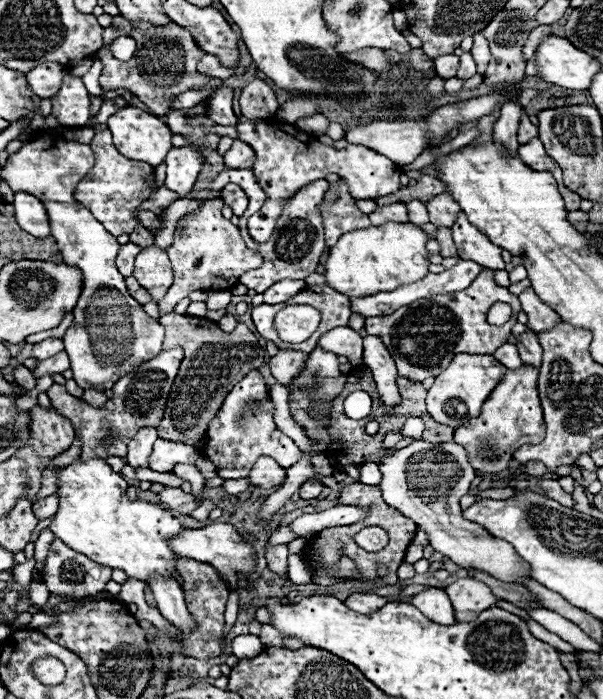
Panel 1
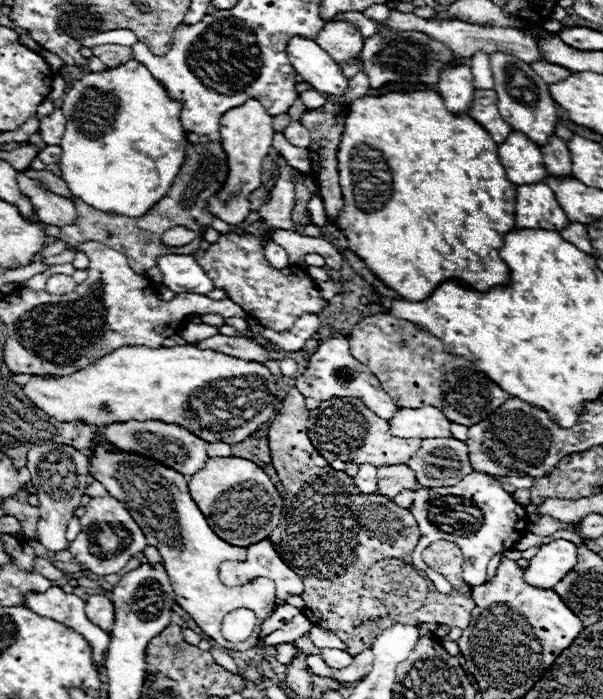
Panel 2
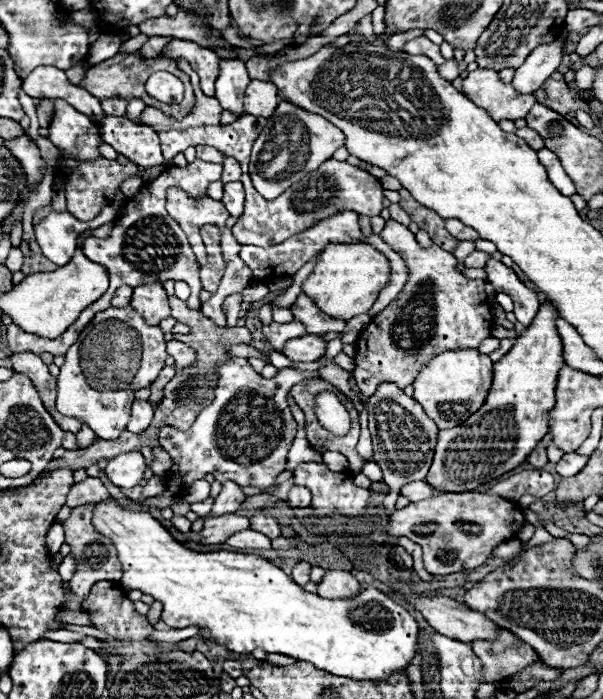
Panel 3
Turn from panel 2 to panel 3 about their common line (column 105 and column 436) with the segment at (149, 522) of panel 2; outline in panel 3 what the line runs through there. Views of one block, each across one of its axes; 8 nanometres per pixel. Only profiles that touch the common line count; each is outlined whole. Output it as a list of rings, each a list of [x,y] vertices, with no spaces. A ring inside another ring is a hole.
[[[544,302],[544,304],[540,306],[540,310],[538,310],[538,314],[536,314],[536,318],[534,318],[534,322],[532,322],[532,326],[528,326],[526,332],[522,332],[522,334],[516,338],[512,350],[510,350],[502,360],[498,360],[498,362],[494,364],[494,382],[492,382],[492,388],[490,388],[490,394],[488,394],[486,402],[484,402],[484,406],[482,406],[476,414],[472,414],[464,424],[452,428],[452,430],[440,430],[440,434],[438,434],[438,444],[436,444],[436,450],[434,450],[434,462],[432,462],[430,472],[428,472],[428,476],[426,476],[426,482],[428,482],[428,484],[438,486],[438,488],[444,488],[444,490],[448,490],[448,492],[472,492],[472,490],[478,488],[480,484],[486,484],[486,482],[490,482],[490,480],[502,476],[504,472],[510,472],[510,470],[518,468],[518,466],[528,458],[528,454],[536,448],[536,444],[546,436],[546,432],[548,432],[548,414],[550,414],[550,410],[552,410],[552,406],[554,406],[556,374],[558,374],[558,370],[564,366],[564,360],[562,360],[562,342],[560,342],[560,338],[558,338],[558,334],[556,334],[556,322],[554,322],[554,318],[558,318],[556,308],[554,308],[550,302]]]

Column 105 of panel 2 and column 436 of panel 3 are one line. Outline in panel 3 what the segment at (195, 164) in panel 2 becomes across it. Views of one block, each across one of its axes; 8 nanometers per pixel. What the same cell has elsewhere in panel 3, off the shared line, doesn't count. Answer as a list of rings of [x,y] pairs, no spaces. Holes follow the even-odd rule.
[[[402,188],[402,190],[400,190],[400,196],[402,196],[400,204],[402,204],[404,210],[410,214],[412,222],[416,222],[422,230],[426,230],[426,232],[430,234],[430,238],[434,240],[434,244],[438,244],[438,246],[442,246],[444,250],[452,252],[452,250],[456,248],[458,240],[452,238],[452,234],[448,234],[448,230],[444,228],[444,218],[440,218],[434,210],[428,210],[428,208],[420,206],[420,204],[408,194],[408,190]]]

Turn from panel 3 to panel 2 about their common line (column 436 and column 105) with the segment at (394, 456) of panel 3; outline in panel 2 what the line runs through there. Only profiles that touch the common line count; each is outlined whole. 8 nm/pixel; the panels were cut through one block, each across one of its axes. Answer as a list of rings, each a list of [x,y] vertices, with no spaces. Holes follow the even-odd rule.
[[[124,422],[124,424],[100,426],[98,436],[104,436],[106,442],[112,442],[120,450],[140,452],[148,454],[150,458],[158,458],[158,462],[164,462],[164,466],[170,466],[184,476],[192,476],[208,460],[206,454],[208,442],[196,438],[194,434],[188,434],[188,430],[180,430],[178,426],[164,426],[164,422]]]

